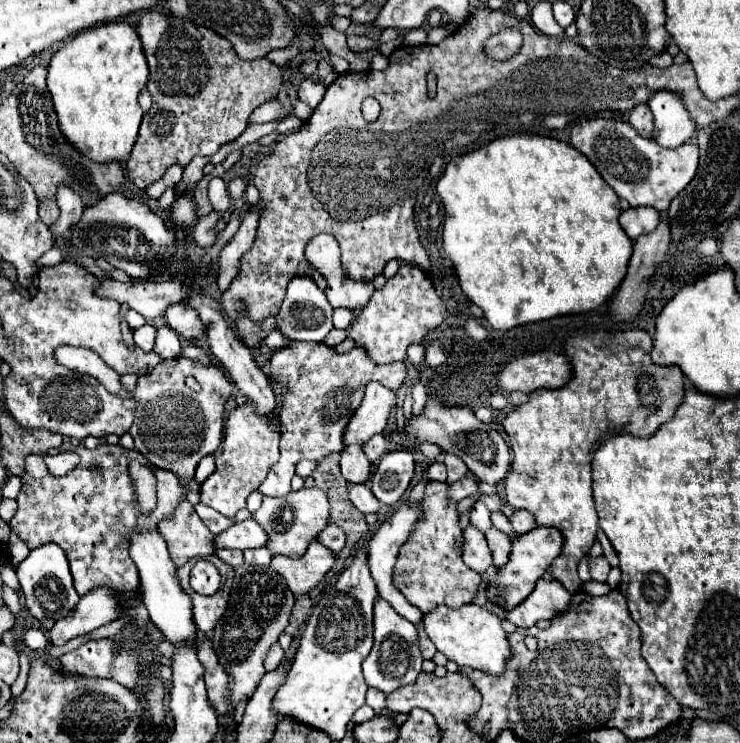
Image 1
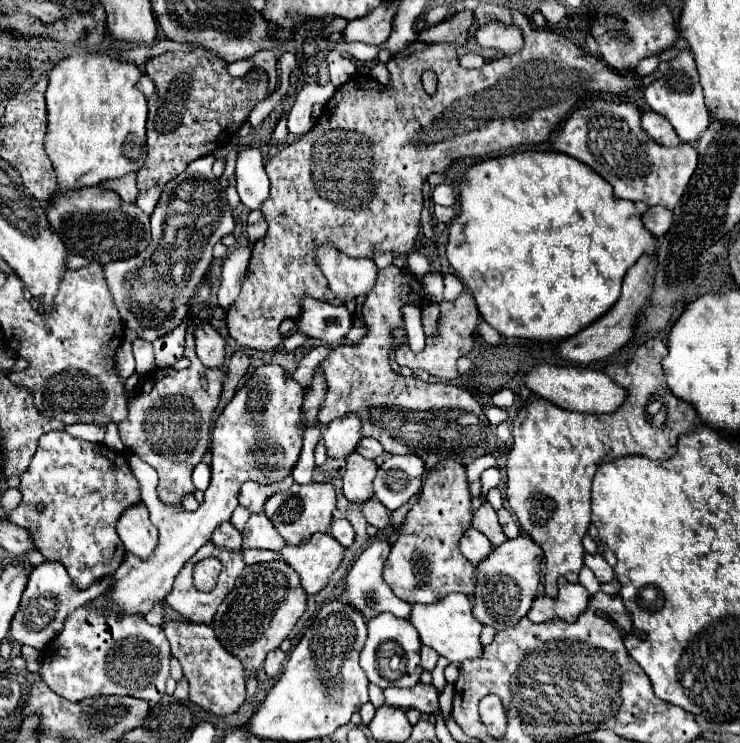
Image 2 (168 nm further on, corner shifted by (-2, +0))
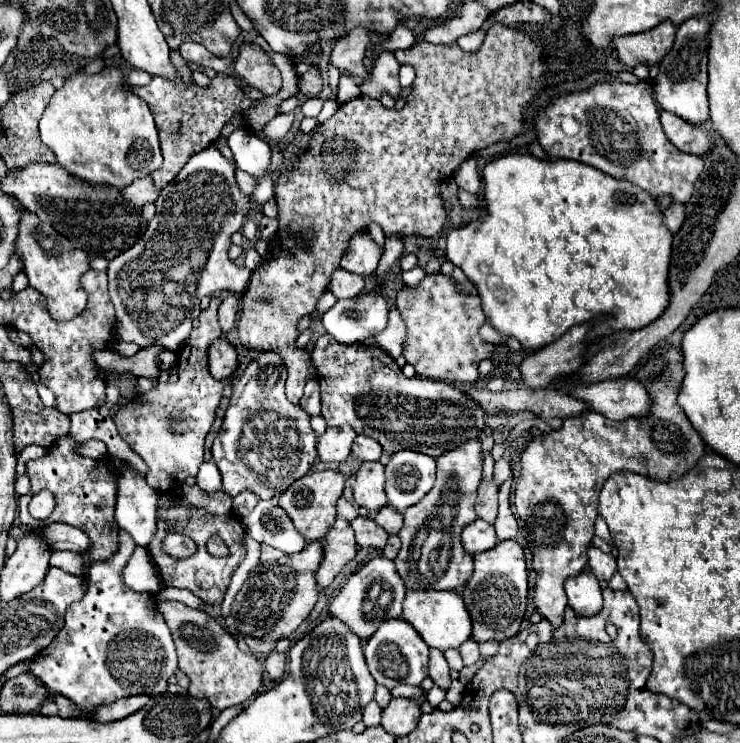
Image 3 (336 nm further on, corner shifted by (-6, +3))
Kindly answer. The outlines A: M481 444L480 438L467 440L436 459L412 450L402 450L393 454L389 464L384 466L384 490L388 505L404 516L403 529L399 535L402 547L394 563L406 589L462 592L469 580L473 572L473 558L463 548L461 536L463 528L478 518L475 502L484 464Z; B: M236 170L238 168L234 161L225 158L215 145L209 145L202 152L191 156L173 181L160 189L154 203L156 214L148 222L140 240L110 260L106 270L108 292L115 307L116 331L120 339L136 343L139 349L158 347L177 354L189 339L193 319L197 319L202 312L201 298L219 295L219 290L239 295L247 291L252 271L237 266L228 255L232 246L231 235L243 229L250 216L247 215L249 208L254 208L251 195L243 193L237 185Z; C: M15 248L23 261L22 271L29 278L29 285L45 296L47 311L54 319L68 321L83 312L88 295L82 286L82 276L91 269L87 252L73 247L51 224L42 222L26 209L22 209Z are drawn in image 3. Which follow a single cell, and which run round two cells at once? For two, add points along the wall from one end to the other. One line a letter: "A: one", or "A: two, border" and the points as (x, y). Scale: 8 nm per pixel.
A: two, border (436, 459), (433, 486), (417, 503), (408, 507), (403, 513)
B: one
C: one

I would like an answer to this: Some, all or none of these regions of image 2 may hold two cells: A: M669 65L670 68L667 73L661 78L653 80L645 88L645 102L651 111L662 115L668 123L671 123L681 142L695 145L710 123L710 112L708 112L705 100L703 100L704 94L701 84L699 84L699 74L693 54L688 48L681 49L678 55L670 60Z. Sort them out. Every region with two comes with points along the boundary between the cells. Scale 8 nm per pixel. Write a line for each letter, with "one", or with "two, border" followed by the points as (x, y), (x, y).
A: one

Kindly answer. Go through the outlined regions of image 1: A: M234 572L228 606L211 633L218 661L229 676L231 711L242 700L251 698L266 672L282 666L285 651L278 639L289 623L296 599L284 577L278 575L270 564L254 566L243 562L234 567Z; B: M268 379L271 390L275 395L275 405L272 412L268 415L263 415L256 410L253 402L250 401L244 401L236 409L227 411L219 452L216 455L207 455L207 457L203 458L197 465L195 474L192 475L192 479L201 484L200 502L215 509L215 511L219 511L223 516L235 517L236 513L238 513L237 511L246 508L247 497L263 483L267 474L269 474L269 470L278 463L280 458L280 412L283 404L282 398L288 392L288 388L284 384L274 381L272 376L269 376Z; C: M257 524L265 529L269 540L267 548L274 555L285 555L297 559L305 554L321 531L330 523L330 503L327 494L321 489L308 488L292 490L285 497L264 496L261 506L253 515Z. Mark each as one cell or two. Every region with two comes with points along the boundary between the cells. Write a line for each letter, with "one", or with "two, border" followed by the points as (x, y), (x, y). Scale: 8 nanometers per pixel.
A: two, border (277, 643), (264, 656), (263, 665), (266, 671)
B: two, border (215, 455), (215, 466), (201, 484)
C: one

